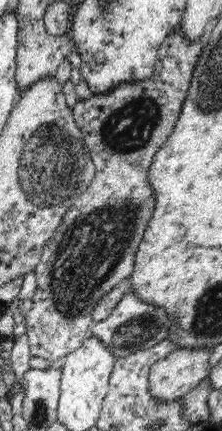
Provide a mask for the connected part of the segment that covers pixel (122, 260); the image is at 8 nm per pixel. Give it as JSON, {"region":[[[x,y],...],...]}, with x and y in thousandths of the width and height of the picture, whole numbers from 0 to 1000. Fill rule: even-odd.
{"region":[[[815,63],[775,65],[707,121],[707,146],[680,179],[649,186],[572,186],[468,213],[365,227],[324,246],[324,269],[378,309],[374,323],[410,346],[428,381],[428,415],[374,452],[293,492],[248,545],[207,564],[194,596],[167,613],[162,682],[149,715],[99,726],[90,740],[122,754],[140,826],[176,826],[221,840],[270,840],[374,800],[396,763],[419,749],[428,708],[523,668],[554,647],[608,629],[617,582],[653,550],[653,536],[698,494],[698,436],[671,422],[671,387],[698,357],[770,313],[842,230],[860,183],[914,118],[905,88],[842,88]]]}

